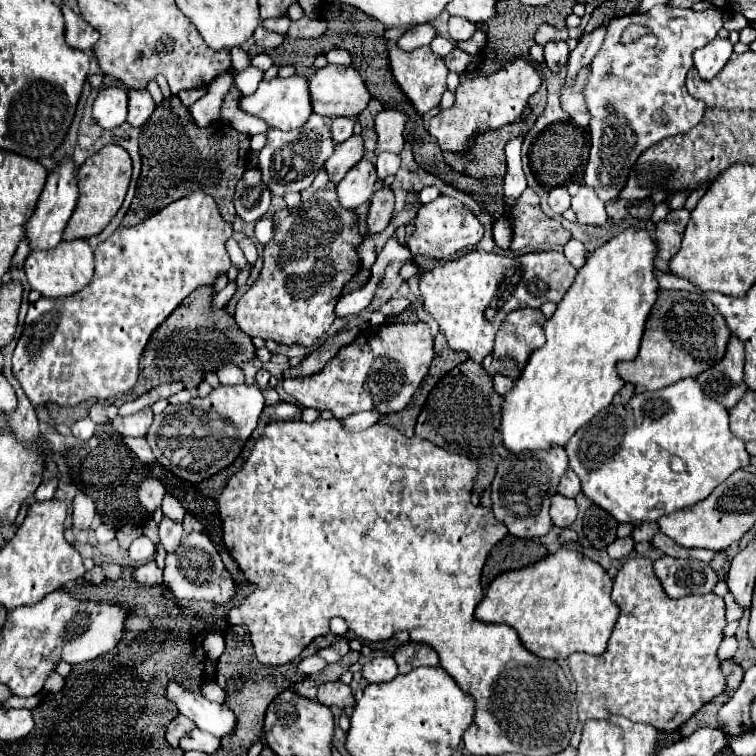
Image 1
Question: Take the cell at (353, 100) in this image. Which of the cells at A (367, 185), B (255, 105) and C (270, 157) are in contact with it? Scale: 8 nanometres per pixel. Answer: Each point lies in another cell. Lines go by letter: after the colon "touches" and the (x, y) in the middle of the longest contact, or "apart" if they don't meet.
A: apart
B: touches (310, 95)
C: touches (321, 115)

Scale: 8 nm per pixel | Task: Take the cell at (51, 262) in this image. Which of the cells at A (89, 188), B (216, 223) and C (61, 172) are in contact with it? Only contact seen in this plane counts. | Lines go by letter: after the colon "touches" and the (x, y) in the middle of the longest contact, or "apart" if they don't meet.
A: touches (75, 238)
B: touches (82, 289)
C: touches (48, 250)

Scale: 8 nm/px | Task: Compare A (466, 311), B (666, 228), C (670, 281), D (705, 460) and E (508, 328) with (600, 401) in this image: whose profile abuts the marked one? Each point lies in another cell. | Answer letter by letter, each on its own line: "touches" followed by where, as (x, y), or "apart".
A: touches (569, 288)
B: touches (655, 252)
C: touches (655, 279)
D: touches (586, 422)
E: touches (534, 350)

